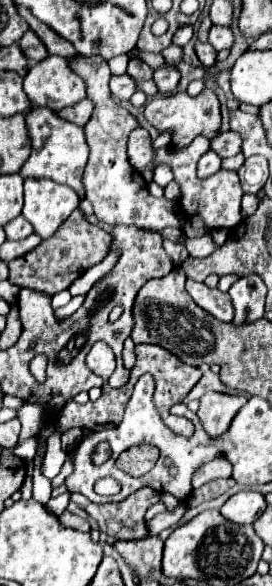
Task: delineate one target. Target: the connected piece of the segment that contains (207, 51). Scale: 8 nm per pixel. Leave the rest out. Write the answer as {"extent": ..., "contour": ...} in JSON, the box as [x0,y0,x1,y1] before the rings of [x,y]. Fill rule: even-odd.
{"extent":[194,42,216,68],"contour":[[[196,42],[194,50],[196,50],[196,56],[204,68],[210,68],[216,64],[216,50],[208,42]]]}

